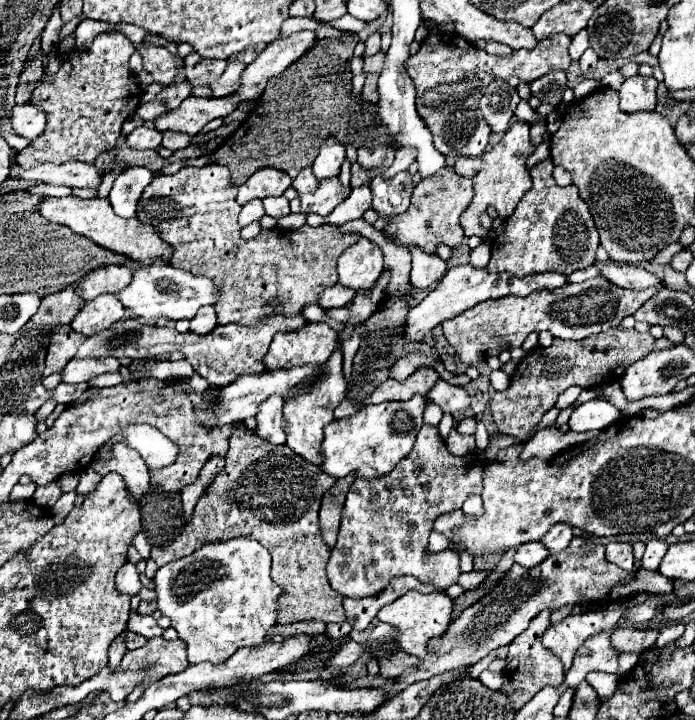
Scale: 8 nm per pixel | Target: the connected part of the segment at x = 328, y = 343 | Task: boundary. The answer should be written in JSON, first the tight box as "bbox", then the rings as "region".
{"bbox":[264,323,338,371],"region":[[[312,323],[312,327],[304,327],[304,331],[276,335],[264,363],[268,371],[290,369],[304,363],[324,363],[338,347],[336,343],[338,333],[328,327],[328,323]]]}

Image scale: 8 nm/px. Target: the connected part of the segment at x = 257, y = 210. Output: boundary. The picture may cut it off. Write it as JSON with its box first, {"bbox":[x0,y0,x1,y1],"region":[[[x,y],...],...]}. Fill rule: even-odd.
{"bbox":[240,199,266,227],"region":[[[254,199],[252,203],[248,203],[248,205],[242,207],[242,213],[240,213],[240,225],[246,227],[246,225],[250,225],[250,223],[254,223],[254,221],[260,221],[264,215],[266,215],[266,213],[264,213],[262,201],[260,201],[260,199]]]}

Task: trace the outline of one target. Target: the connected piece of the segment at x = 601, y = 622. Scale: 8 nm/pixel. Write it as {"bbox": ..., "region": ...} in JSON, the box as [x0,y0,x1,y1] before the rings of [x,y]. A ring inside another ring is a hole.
{"bbox":[542,609,622,669],"region":[[[622,609],[614,611],[588,611],[580,615],[568,615],[556,625],[550,625],[542,637],[542,643],[560,657],[564,669],[572,665],[578,647],[596,631],[612,629],[622,617]]]}

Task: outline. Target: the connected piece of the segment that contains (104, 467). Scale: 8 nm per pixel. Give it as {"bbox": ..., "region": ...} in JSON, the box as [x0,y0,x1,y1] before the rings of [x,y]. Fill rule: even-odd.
{"bbox":[92,441,150,501],"region":[[[114,441],[112,445],[112,459],[108,459],[106,463],[92,463],[94,471],[98,475],[108,475],[108,473],[120,473],[126,489],[130,491],[130,495],[140,501],[148,491],[150,491],[150,477],[148,477],[148,467],[144,463],[144,459],[140,457],[140,453],[136,449],[130,449],[126,443],[122,441]]]}

